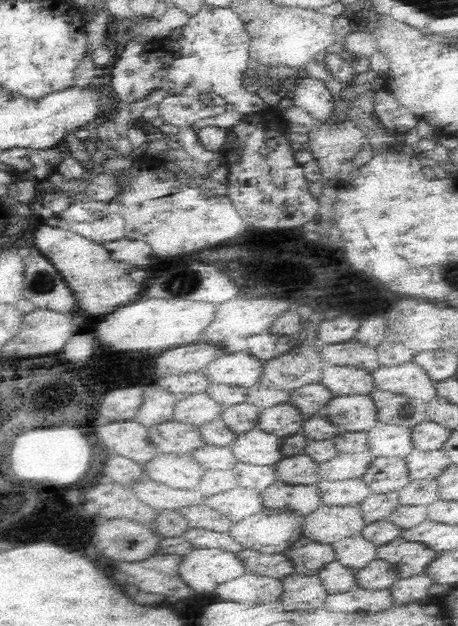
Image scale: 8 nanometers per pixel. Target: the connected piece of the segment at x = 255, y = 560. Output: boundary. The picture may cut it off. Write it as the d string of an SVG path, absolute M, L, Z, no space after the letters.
M243 548L236 552L238 558L245 563L246 572L283 579L294 573L294 563L284 554L262 554L257 550Z

